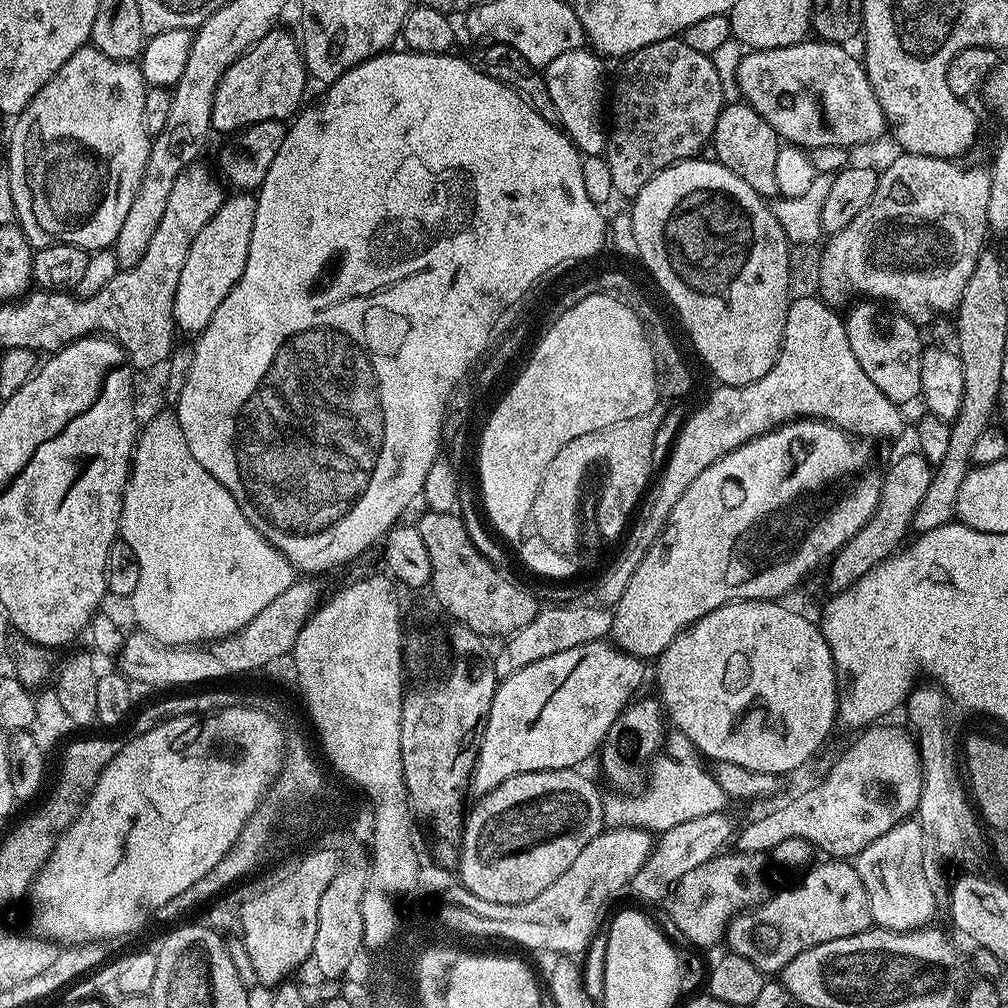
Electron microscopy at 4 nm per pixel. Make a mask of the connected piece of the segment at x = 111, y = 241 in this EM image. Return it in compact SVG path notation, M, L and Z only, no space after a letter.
M85 46L76 51L74 58L70 58L70 62L66 62L66 66L62 66L62 70L58 70L58 74L54 74L54 78L50 78L50 82L46 82L46 86L42 86L42 90L38 90L36 97L20 111L19 116L15 117L13 124L16 125L13 126L12 137L8 140L6 179L10 186L10 194L14 198L16 218L20 221L24 236L33 249L44 248L47 244L55 243L73 244L89 250L111 249L115 245L118 234L122 230L122 222L126 222L126 214L130 211L130 202L134 202L134 194L142 182L142 174L146 170L148 161L150 135L143 120L145 91L146 85L140 73L139 63L106 58L102 50Z

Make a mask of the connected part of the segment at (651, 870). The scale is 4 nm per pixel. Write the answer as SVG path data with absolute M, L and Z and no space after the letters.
M727 811L706 814L703 818L693 818L690 822L682 822L670 830L659 833L655 841L652 855L644 864L644 869L636 875L634 888L637 888L648 900L660 900L669 895L682 874L694 870L694 866L702 866L702 862L713 860L725 851L724 843L733 839L738 824L728 817Z

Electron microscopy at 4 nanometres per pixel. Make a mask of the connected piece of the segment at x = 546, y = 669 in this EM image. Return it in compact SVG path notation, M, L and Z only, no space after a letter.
M591 640L582 646L562 650L562 654L550 654L538 662L530 662L530 666L522 666L514 674L503 677L497 683L490 718L474 762L471 791L476 791L476 794L489 792L514 774L579 769L583 760L591 756L593 759L607 738L610 726L614 726L636 694L632 692L639 690L644 680L644 664L641 657L631 656L611 642Z

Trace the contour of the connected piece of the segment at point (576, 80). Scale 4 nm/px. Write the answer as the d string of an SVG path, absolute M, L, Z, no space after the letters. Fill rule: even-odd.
M583 48L578 51L571 51L569 53L563 53L561 57L554 58L554 61L550 62L547 67L544 69L543 78L547 82L547 86L550 91L550 98L554 101L554 106L558 109L558 114L560 118L559 125L563 128L563 131L567 134L568 138L580 149L583 155L587 156L598 156L603 155L606 150L606 141L607 141L607 129L606 129L606 120L602 118L602 112L604 110L604 100L608 98L608 92L606 96L606 76L604 74L603 59L591 49Z

